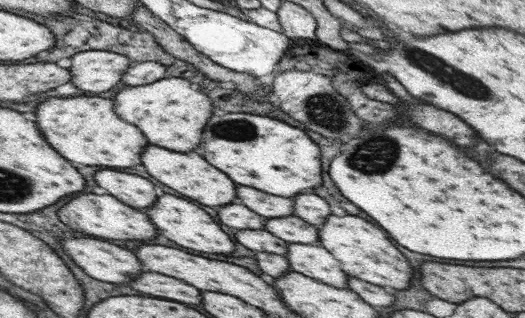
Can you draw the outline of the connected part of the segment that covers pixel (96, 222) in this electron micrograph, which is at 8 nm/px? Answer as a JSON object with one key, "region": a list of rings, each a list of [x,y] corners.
{"region":[[[80,194],[74,200],[70,200],[66,206],[62,206],[62,210],[58,210],[58,216],[72,230],[80,230],[88,236],[96,236],[104,240],[148,240],[156,236],[156,228],[152,226],[152,222],[144,212],[130,208],[108,194],[102,196]]]}

